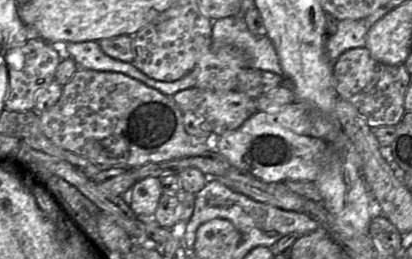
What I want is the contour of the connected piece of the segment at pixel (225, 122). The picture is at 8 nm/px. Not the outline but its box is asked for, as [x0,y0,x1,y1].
[172,87,257,137]

